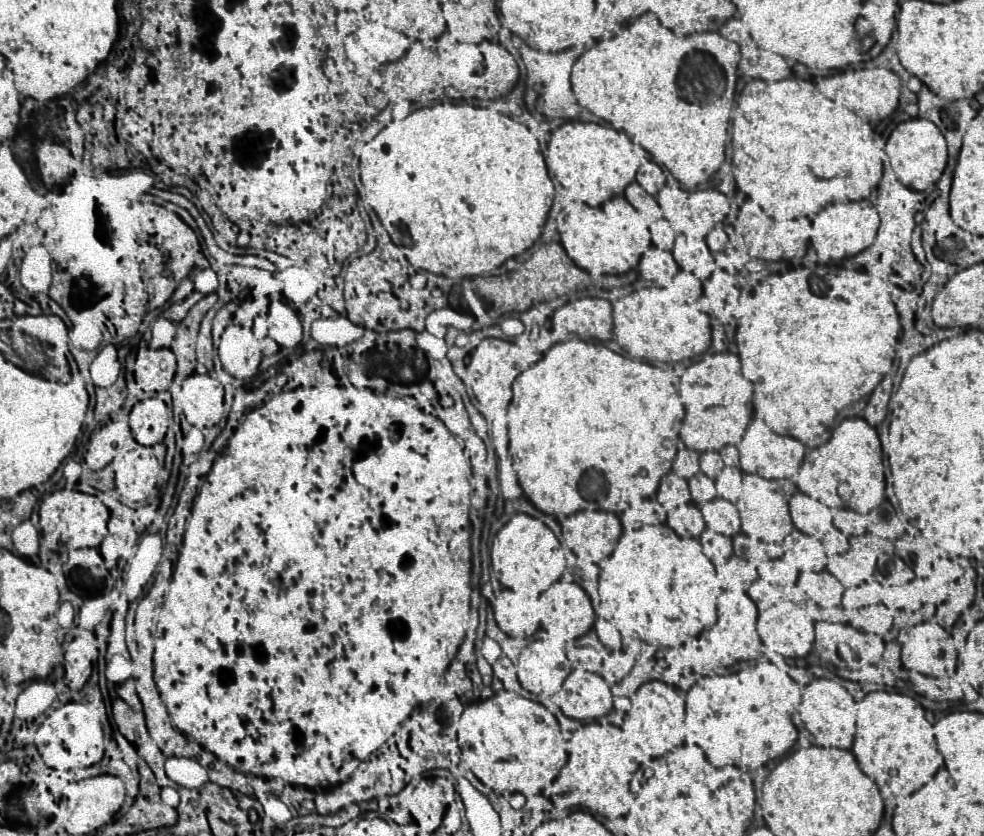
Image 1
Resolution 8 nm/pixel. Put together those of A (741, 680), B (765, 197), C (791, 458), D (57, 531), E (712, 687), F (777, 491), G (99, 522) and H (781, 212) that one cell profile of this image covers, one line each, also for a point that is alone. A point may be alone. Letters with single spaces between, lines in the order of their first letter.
A E
B H
C
D G
F

